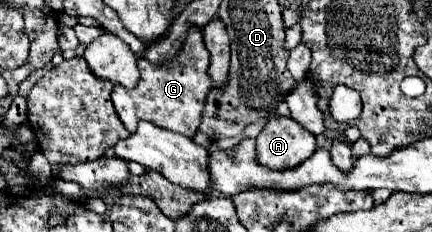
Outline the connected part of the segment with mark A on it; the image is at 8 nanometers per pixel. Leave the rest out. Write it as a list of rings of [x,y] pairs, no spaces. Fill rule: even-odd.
[[[273,117],[257,135],[259,165],[285,171],[301,165],[315,153],[315,137],[291,117]]]

